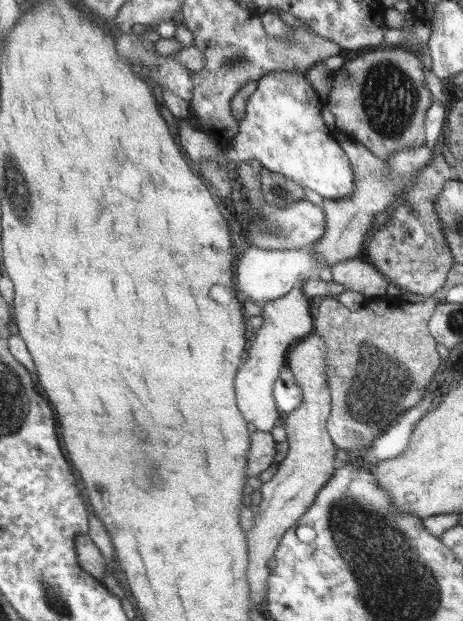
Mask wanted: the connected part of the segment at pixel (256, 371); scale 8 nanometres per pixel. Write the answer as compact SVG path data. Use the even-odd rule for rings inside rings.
M302 285L292 288L283 298L262 304L263 312L260 315L263 318L263 325L259 330L253 331L253 344L249 345L249 358L245 360L245 366L237 371L236 376L236 401L249 424L253 424L255 430L261 432L271 432L275 425L282 421L283 414L277 408L273 398L274 384L279 378L279 372L282 367L286 366L285 356L289 352L291 345L295 342L313 334L314 316L312 315L314 299L303 293Z

